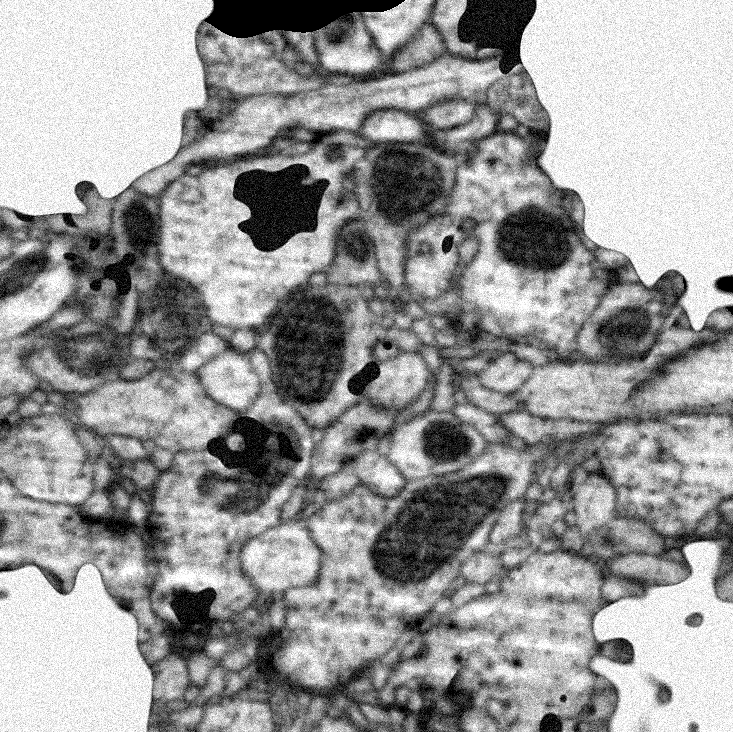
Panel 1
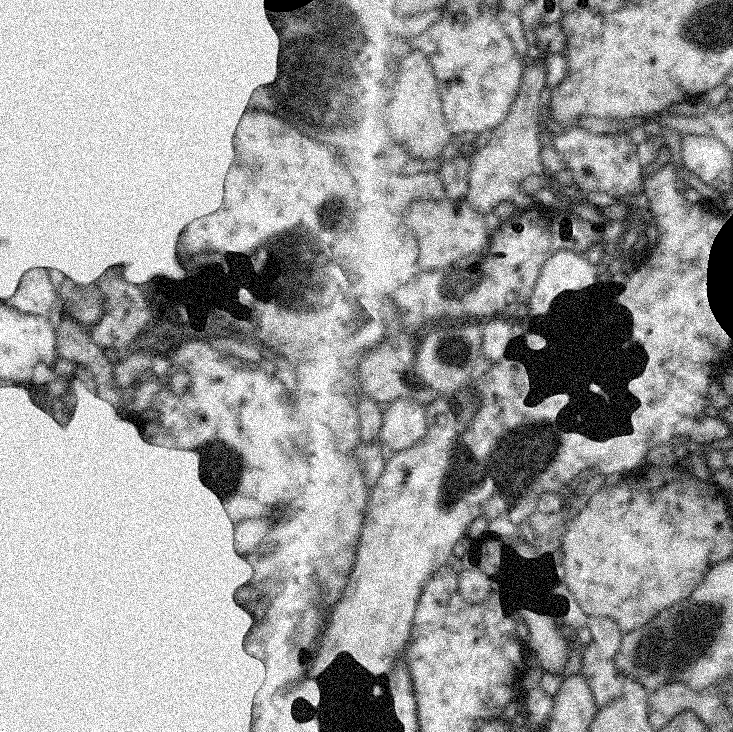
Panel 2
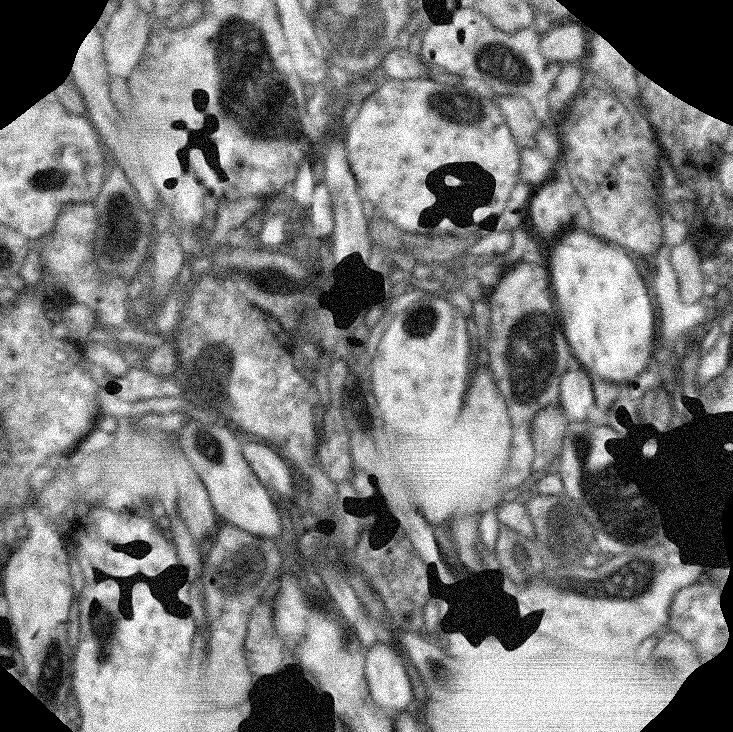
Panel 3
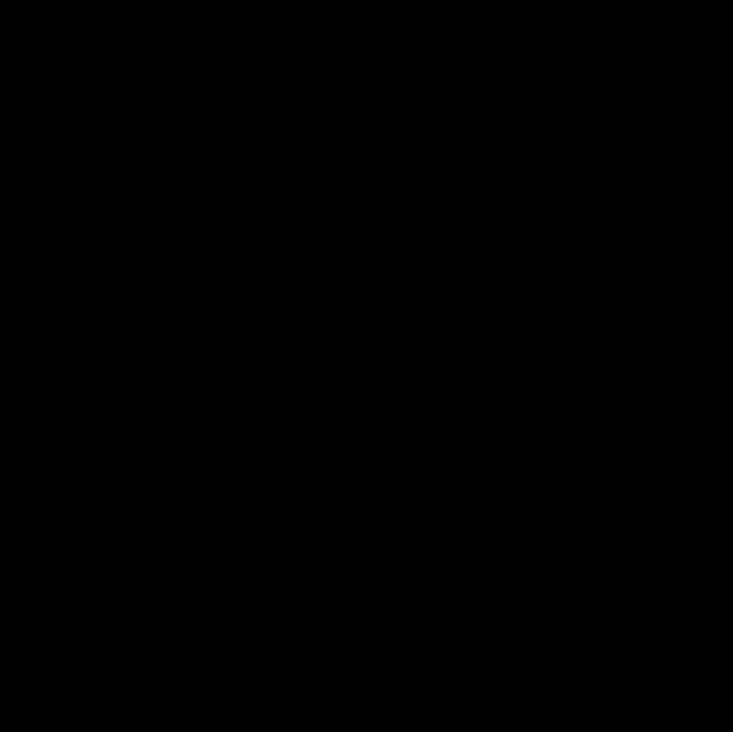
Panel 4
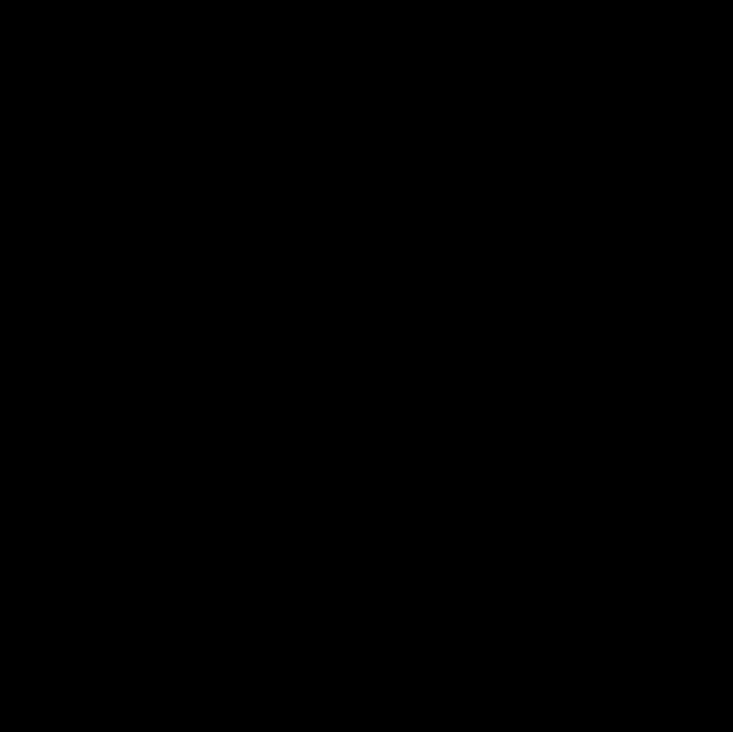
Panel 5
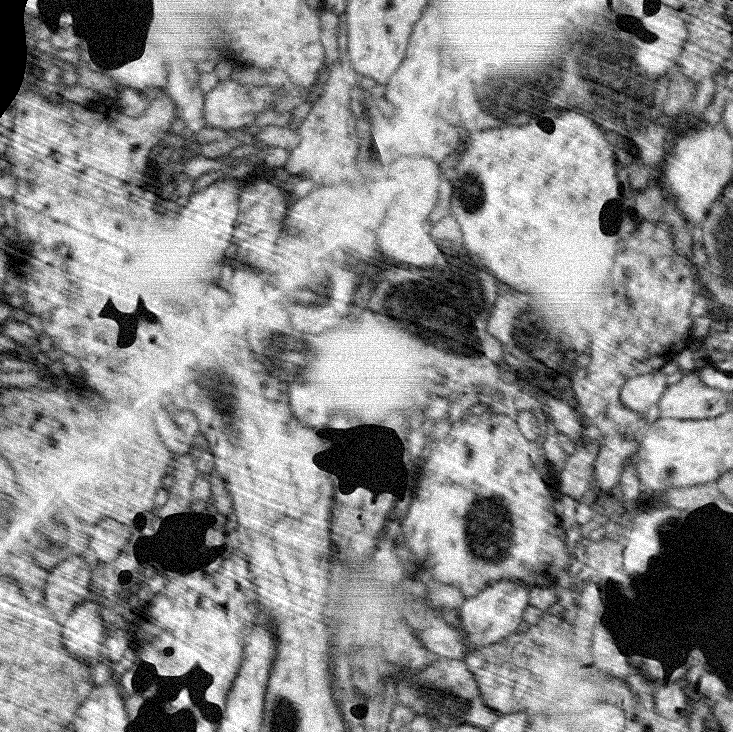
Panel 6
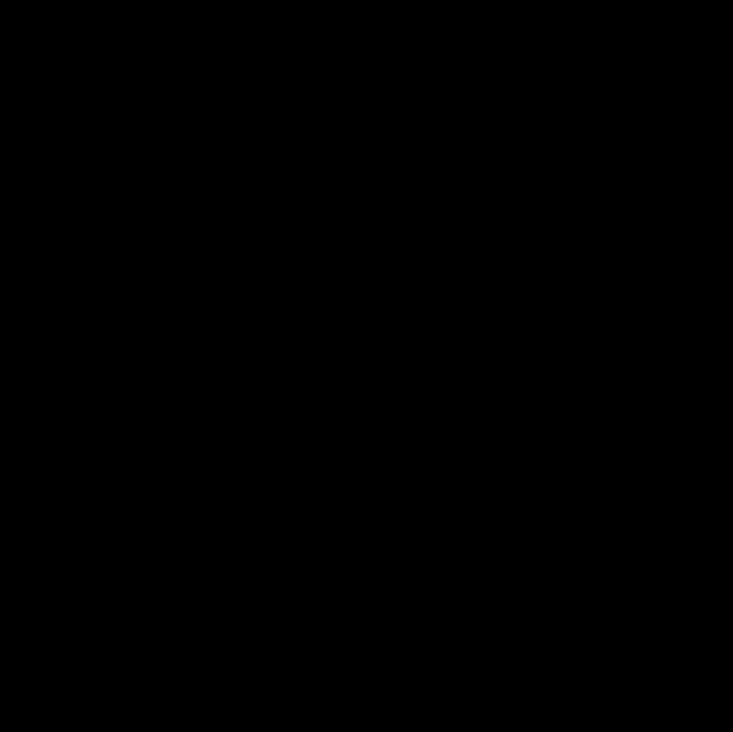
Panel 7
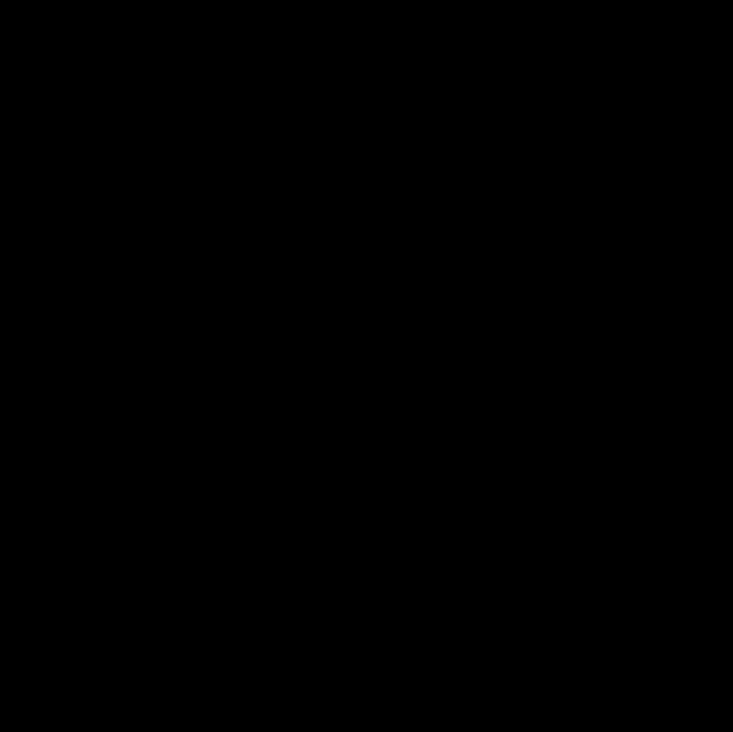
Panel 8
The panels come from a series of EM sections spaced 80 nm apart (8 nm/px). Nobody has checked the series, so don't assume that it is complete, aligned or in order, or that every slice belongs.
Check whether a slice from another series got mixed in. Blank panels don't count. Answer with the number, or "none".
3

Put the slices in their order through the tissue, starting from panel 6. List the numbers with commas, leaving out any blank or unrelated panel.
6, 2, 1

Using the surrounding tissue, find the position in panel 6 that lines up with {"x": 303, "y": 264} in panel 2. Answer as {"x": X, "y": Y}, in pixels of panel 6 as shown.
{"x": 463, "y": 314}

